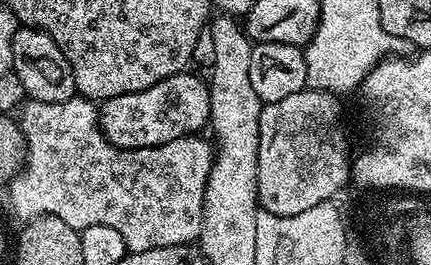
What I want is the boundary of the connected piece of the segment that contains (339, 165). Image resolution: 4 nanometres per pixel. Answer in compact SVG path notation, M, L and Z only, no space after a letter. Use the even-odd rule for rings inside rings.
M306 90L290 94L279 102L271 102L264 105L259 118L259 154L257 155L257 199L264 211L276 216L294 216L303 214L303 210L311 210L311 206L319 206L319 202L333 200L336 192L351 180L351 151L349 152L349 140L341 133L341 104L332 96L329 90Z

